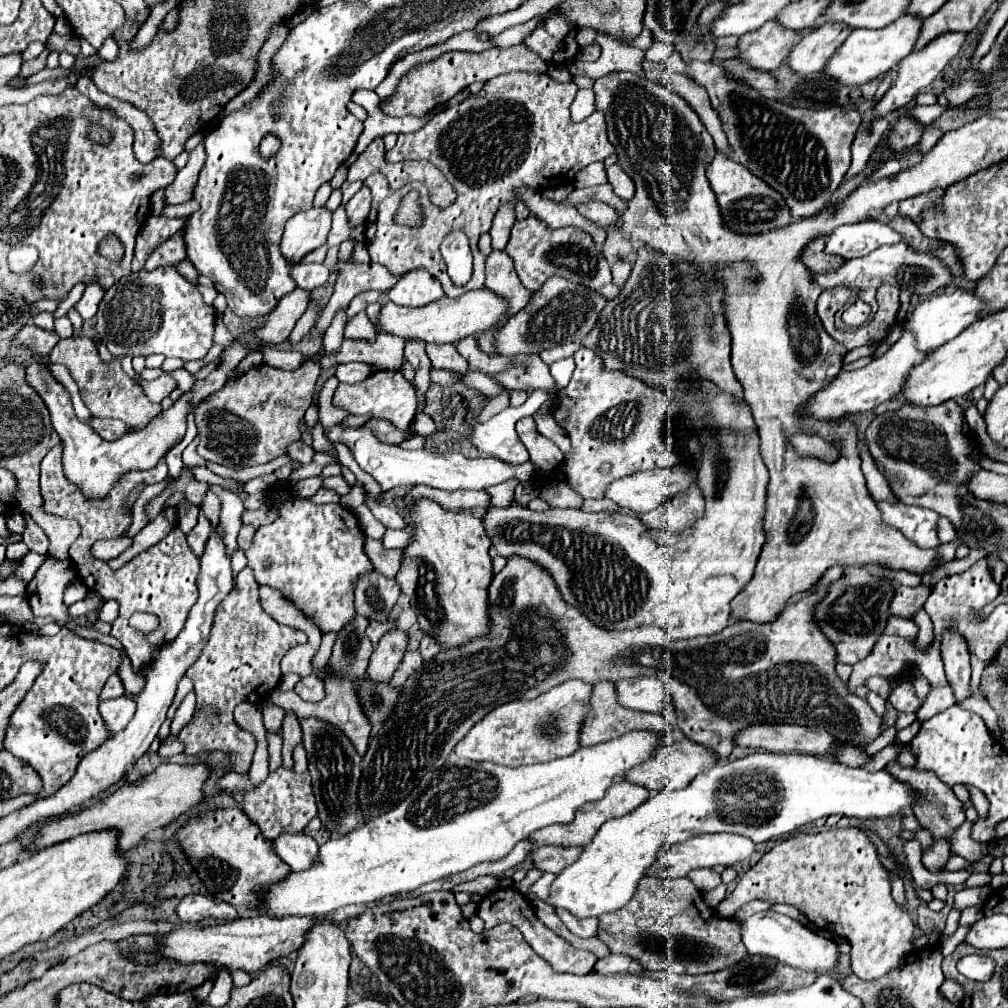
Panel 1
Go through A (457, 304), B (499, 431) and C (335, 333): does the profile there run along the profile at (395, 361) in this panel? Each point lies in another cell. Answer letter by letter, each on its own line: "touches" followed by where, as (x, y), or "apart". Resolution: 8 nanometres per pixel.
A: touches (391, 333)
B: apart
C: touches (337, 350)

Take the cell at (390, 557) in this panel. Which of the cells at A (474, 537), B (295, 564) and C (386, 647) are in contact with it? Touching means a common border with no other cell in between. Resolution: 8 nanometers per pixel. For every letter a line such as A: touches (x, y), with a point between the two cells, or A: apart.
A: touches (400, 564)
B: touches (367, 555)
C: apart

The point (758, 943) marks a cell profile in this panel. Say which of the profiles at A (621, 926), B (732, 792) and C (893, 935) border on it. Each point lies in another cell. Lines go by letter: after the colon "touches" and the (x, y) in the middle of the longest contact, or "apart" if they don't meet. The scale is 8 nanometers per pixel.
A: touches (743, 941)
B: apart
C: touches (816, 929)

